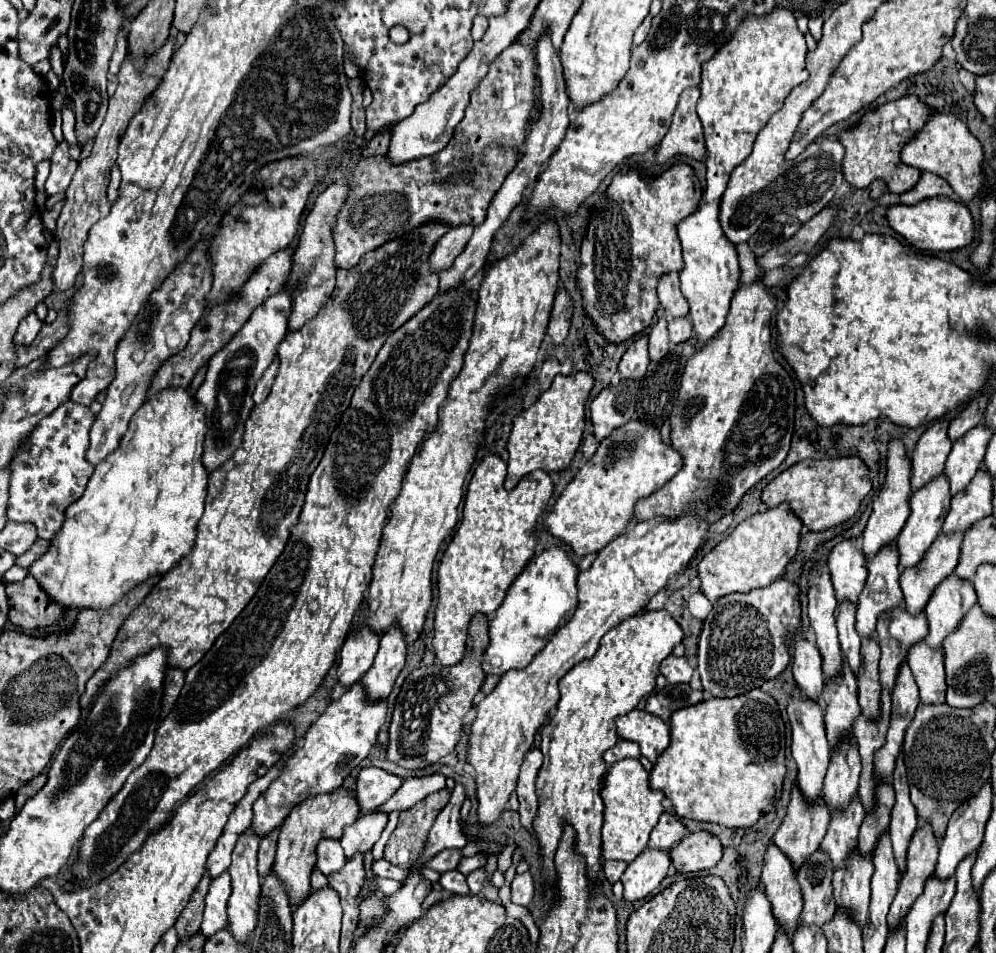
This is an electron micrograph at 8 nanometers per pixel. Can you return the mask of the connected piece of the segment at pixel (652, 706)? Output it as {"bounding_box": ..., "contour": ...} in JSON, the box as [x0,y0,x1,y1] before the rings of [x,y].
{"bounding_box":[646,683,704,723],"contour":[[[682,683],[682,685],[666,685],[662,691],[652,693],[646,701],[646,711],[652,715],[658,715],[664,723],[668,723],[670,715],[676,709],[682,707],[690,707],[696,705],[704,699],[702,691],[692,691],[690,685]]]}

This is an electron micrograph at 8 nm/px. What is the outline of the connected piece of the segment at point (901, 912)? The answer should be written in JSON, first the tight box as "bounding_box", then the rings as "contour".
{"bounding_box":[888,823,938,929],"contour":[[[926,823],[924,827],[918,827],[910,839],[906,853],[906,871],[900,877],[898,893],[888,913],[890,929],[894,929],[898,921],[904,919],[916,897],[922,893],[926,879],[934,873],[936,859],[938,859],[938,841],[932,833],[932,827]]]}

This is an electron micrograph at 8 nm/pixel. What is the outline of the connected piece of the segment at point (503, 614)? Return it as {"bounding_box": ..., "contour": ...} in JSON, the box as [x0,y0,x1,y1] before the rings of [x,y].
{"bounding_box":[482,547,578,675],"contour":[[[552,547],[536,555],[510,585],[504,603],[490,619],[490,645],[484,651],[482,669],[486,675],[504,675],[510,669],[524,669],[548,643],[554,631],[570,621],[578,603],[578,567],[566,551]]]}

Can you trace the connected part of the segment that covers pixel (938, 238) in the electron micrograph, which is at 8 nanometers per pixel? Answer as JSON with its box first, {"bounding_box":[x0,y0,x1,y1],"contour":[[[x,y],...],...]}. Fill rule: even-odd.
{"bounding_box":[886,197,974,251],"contour":[[[932,197],[920,201],[920,205],[890,205],[886,209],[888,225],[902,235],[910,245],[918,247],[920,251],[954,251],[974,241],[974,221],[968,209],[948,197]]]}

